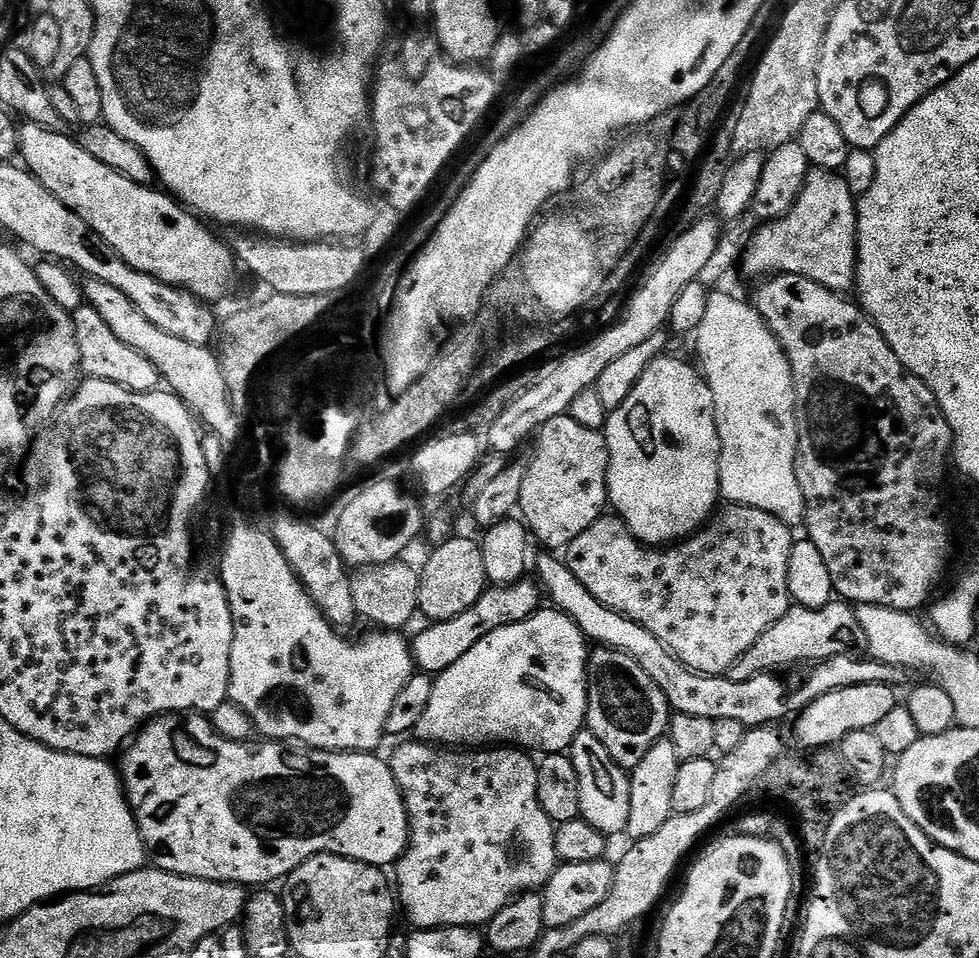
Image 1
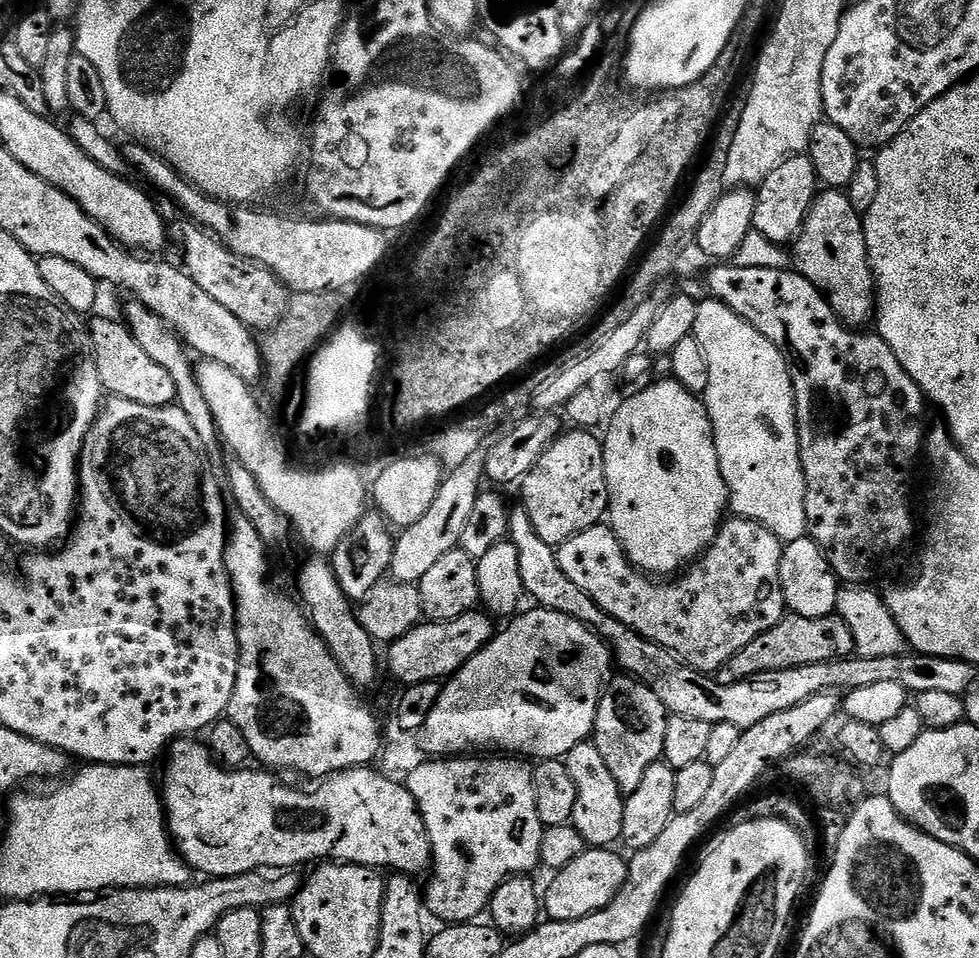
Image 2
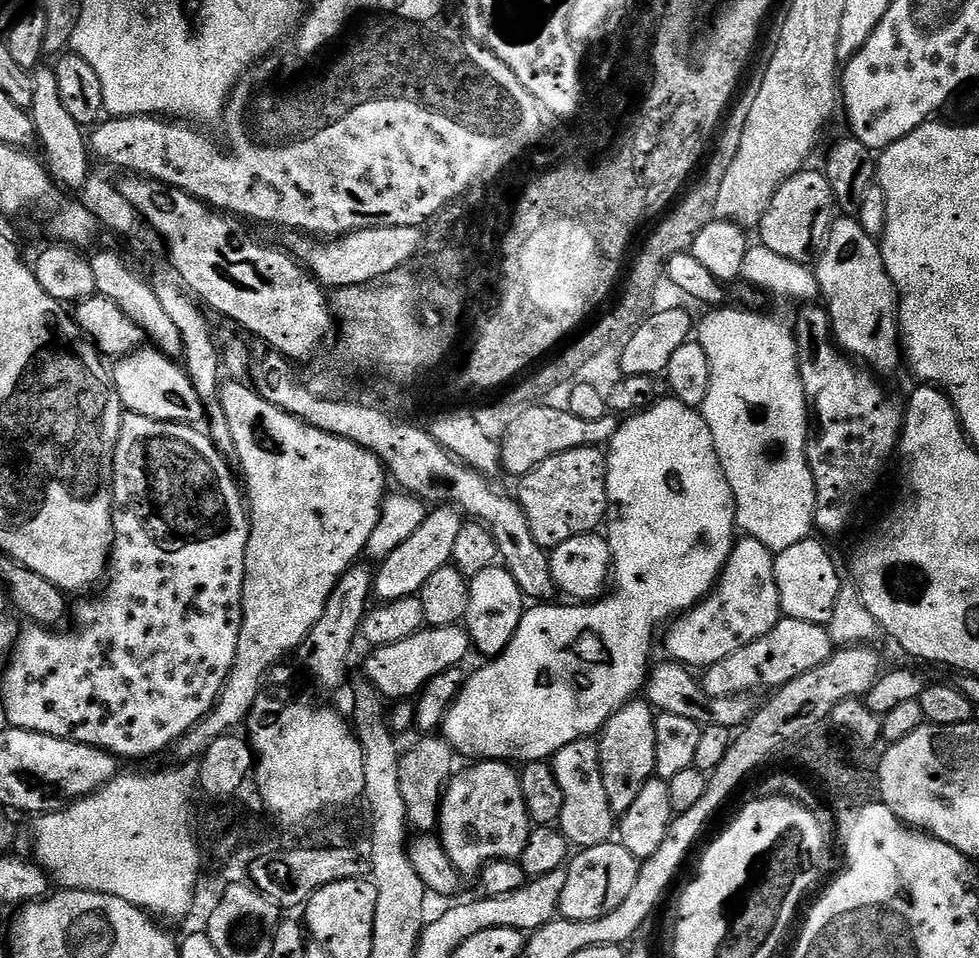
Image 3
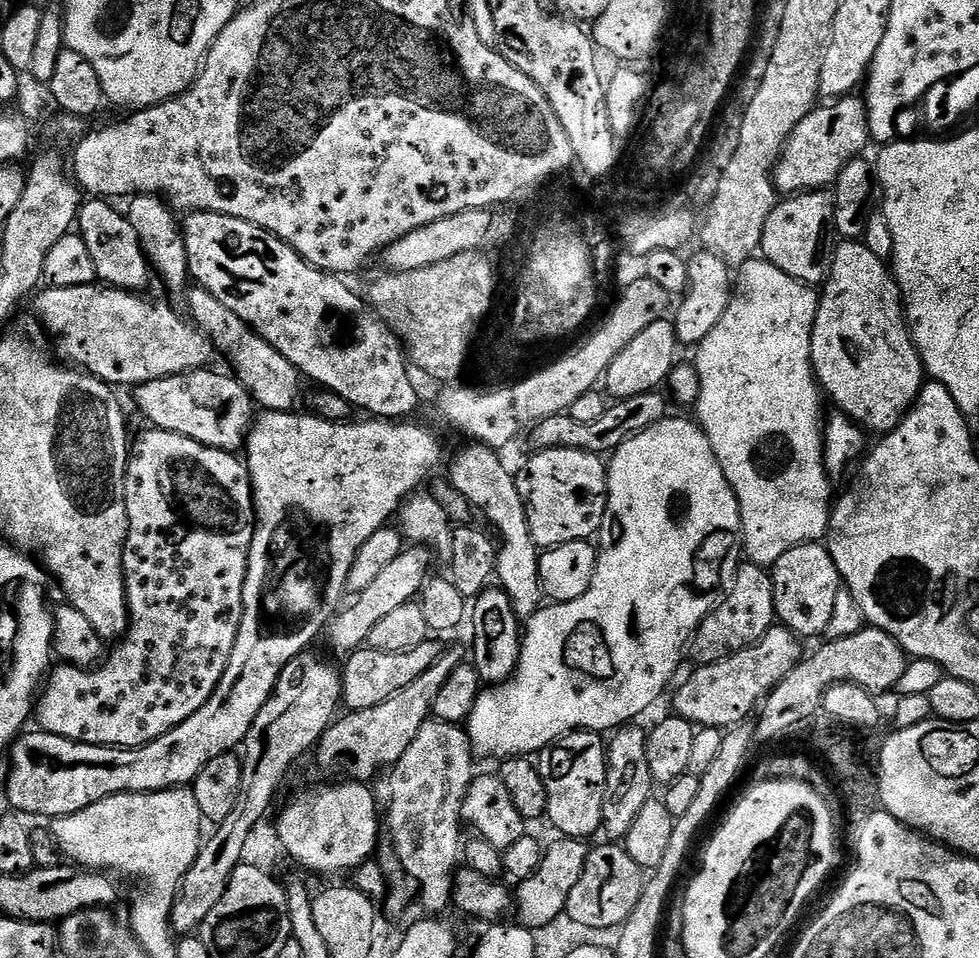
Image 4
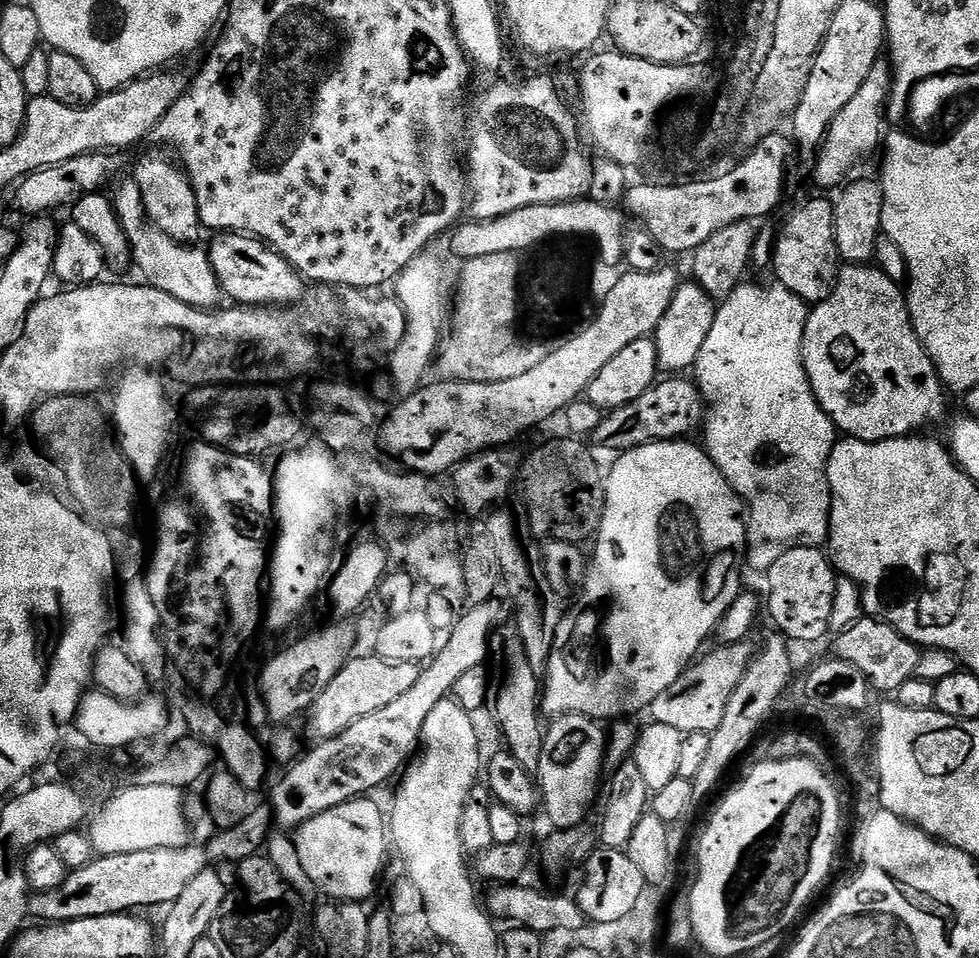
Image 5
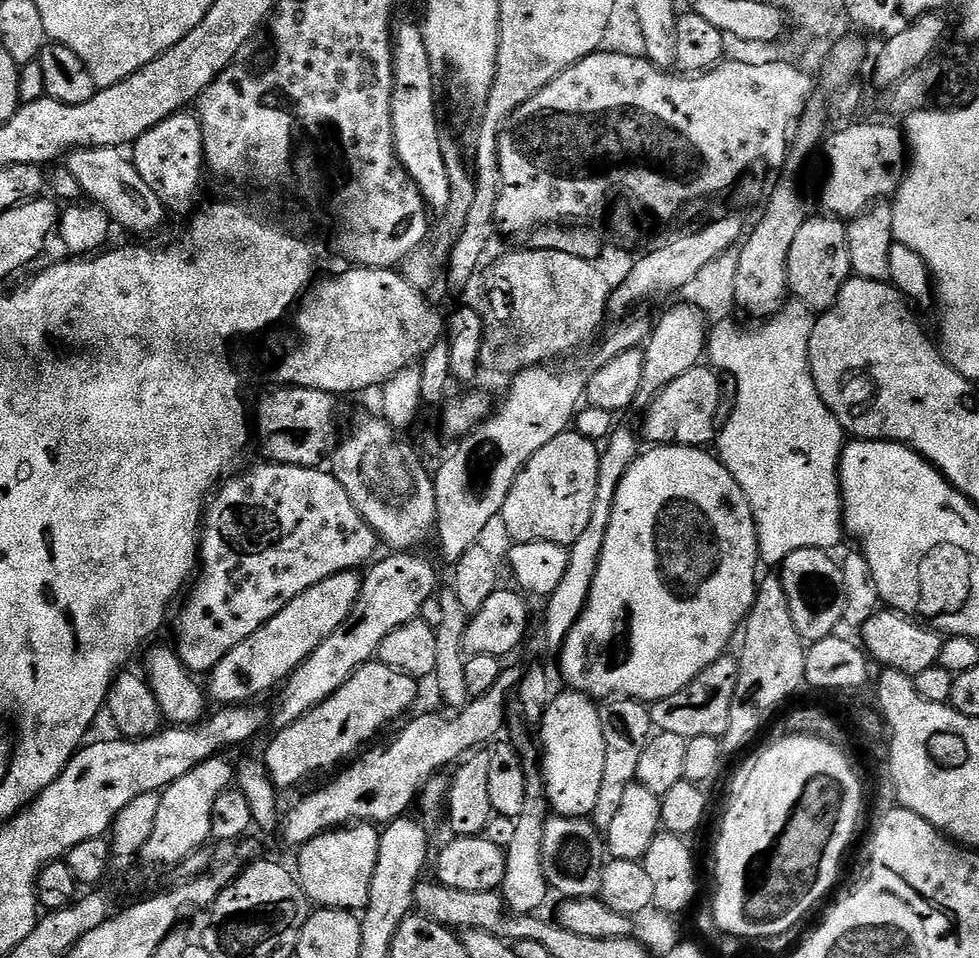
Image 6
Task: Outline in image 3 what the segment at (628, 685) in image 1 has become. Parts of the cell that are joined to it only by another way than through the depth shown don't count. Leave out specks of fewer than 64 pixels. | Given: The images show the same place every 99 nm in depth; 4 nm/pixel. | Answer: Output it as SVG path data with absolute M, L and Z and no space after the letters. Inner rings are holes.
M637 698L623 704L606 723L598 736L600 746L600 769L602 786L606 786L606 798L610 798L610 810L622 814L638 798L642 786L653 779L656 771L654 762L654 726L657 713L647 699Z

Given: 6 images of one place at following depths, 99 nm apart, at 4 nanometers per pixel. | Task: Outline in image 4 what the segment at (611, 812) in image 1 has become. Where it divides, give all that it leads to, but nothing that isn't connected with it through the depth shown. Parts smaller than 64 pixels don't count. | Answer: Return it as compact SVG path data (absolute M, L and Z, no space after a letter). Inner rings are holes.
M570 732L539 753L538 767L542 782L546 782L547 823L552 823L561 837L576 840L599 833L604 823L602 802L608 773L605 737L598 732Z

